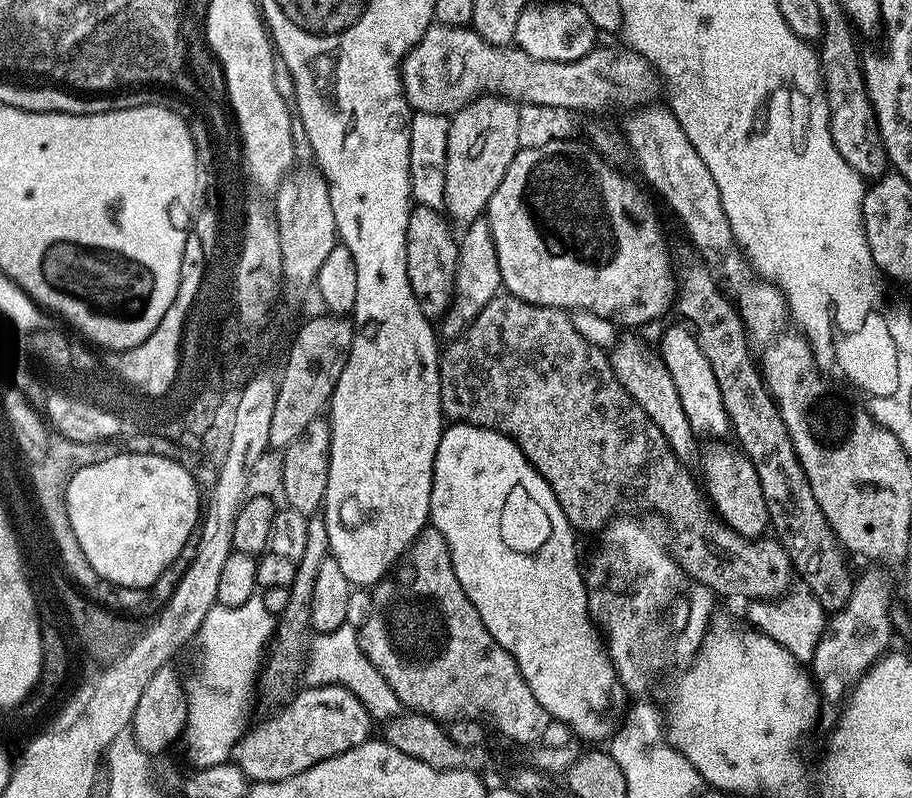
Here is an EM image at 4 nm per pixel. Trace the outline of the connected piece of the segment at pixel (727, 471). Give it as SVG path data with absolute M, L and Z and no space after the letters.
M712 442L708 449L701 451L698 456L698 465L704 471L703 489L707 499L714 509L717 517L728 528L732 528L738 534L749 538L760 538L769 531L768 511L766 510L766 498L762 498L762 482L758 482L758 470L754 470L754 462L740 451L739 447L719 448L719 443Z

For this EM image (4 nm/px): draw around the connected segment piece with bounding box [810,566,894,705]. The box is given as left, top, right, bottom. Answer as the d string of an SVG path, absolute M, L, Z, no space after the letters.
M868 566L868 569L861 576L859 573L855 577L852 593L850 594L850 602L846 602L846 606L841 612L831 613L822 638L812 652L810 675L818 689L819 695L827 703L829 700L830 703L838 703L837 705L839 705L855 688L857 682L876 665L876 661L889 651L888 643L892 640L892 632L894 633L892 622L894 605L892 605L892 580L883 571L887 572L880 566Z

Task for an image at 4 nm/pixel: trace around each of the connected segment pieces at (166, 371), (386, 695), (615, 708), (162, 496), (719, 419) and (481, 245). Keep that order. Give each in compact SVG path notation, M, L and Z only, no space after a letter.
M189 231L186 238L186 250L182 250L182 274L178 282L178 294L174 294L174 302L170 302L170 310L166 310L166 314L162 314L162 322L156 327L154 334L150 334L150 338L146 338L146 342L128 348L124 352L117 352L111 357L113 370L125 381L120 380L125 385L133 384L138 391L144 392L145 397L152 398L156 392L165 396L175 381L176 372L180 368L185 314L190 310L193 293L197 292L196 286L199 283L200 274L200 244L197 243L196 234Z
M351 623L343 624L341 628L333 632L319 633L311 641L306 652L306 663L302 668L303 683L308 686L326 686L327 684L342 686L350 690L350 694L354 694L354 698L358 698L362 706L366 706L373 721L393 720L402 711L398 694L394 694L394 690L390 690L390 682L386 682L386 678L378 674L378 666L374 666L374 662L370 662L370 658L362 654L360 633L352 627Z
M449 423L438 442L438 454L434 458L432 471L432 493L430 494L430 510L428 511L431 527L436 528L446 538L446 546L450 550L450 558L454 566L454 574L458 574L458 582L462 582L462 590L466 590L466 598L474 602L478 614L482 618L482 626L490 630L494 642L498 642L514 658L520 668L522 678L526 678L526 686L530 686L534 698L542 702L551 719L566 722L570 726L573 737L584 740L607 741L612 733L620 727L626 711L626 693L618 674L608 656L608 645L588 609L588 587L584 585L584 574L581 568L582 560L576 557L577 533L571 522L562 514L562 506L558 506L558 498L554 498L554 490L534 470L518 445L501 432L489 428L479 428L473 424Z
M124 450L106 462L76 470L69 480L65 506L69 510L71 539L76 539L79 555L110 583L148 589L197 531L200 492L196 480L178 461L171 460L176 458L168 456Z
M675 322L664 332L660 340L658 355L660 361L670 370L670 378L674 378L674 386L678 389L678 399L682 402L682 410L686 410L686 418L690 418L690 426L695 430L697 437L712 436L708 438L720 438L716 436L728 436L728 415L722 406L722 394L718 394L718 382L714 382L714 370L710 370L710 362L706 362L706 354L698 350L698 342L694 338L691 328L683 323Z
M487 219L475 220L473 224L467 225L463 232L464 237L461 235L458 240L460 249L452 305L448 307L438 324L439 335L444 338L461 336L470 326L470 322L478 318L482 306L486 306L486 302L493 300L502 288L498 270L498 254L494 250L494 238L490 234Z

